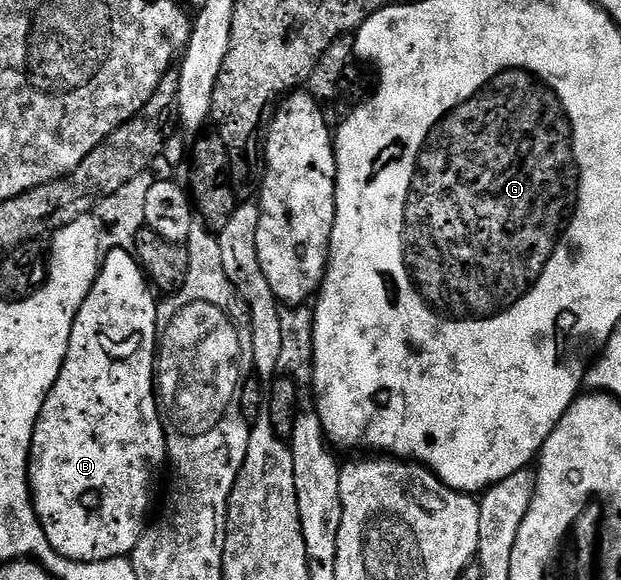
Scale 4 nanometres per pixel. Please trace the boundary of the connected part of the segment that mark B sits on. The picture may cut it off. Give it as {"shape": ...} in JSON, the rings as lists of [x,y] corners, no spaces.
{"shape":[[[107,251],[101,260],[98,276],[84,301],[80,313],[72,325],[72,337],[60,377],[44,401],[44,409],[36,421],[30,446],[30,496],[34,499],[34,512],[56,553],[81,563],[99,563],[105,559],[120,559],[129,556],[140,541],[147,522],[146,510],[150,507],[150,482],[154,479],[154,470],[167,462],[166,434],[162,428],[162,418],[158,415],[158,397],[156,394],[156,348],[158,338],[159,300],[154,300],[155,292],[146,278],[137,258],[128,251]]]}

